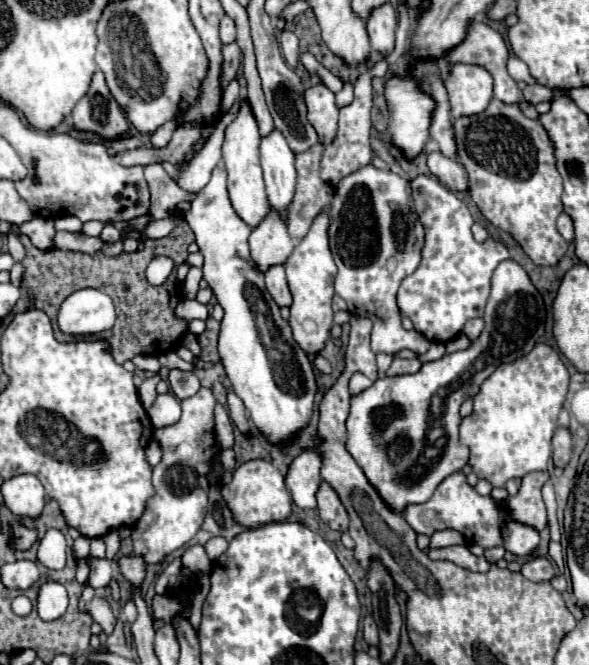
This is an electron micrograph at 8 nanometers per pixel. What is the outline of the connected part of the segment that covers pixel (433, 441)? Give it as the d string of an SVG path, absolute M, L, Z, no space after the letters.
M502 261L492 275L492 291L484 311L484 331L478 339L470 343L468 349L444 355L438 361L424 363L422 369L414 375L396 375L396 377L380 377L362 391L360 395L350 399L350 415L346 421L348 427L348 451L356 463L360 463L362 471L372 479L372 485L396 507L396 511L404 511L410 503L424 503L432 497L436 487L452 473L460 471L468 463L468 449L458 441L458 425L460 425L460 405L464 399L474 397L480 389L480 383L492 375L492 371L502 363L512 363L518 357L528 355L536 341L544 335L544 319L546 309L542 295L532 285L528 273L516 261Z

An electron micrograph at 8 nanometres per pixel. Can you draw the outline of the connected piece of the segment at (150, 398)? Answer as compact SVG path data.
M154 375L151 378L143 380L138 388L140 401L145 409L151 407L157 397L156 385L161 380L160 375Z

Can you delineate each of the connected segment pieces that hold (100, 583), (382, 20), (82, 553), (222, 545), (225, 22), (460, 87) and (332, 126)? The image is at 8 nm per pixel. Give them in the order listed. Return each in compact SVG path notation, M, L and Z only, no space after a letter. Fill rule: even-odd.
M92 559L90 561L90 577L88 583L94 589L102 589L112 581L112 563L108 559Z
M384 3L376 9L372 9L366 19L366 29L368 29L372 49L376 49L378 53L384 53L384 55L390 53L394 49L396 25L398 25L398 17L390 3Z
M78 537L78 539L74 541L72 549L74 549L74 555L76 555L78 559L86 557L88 551L90 551L90 539L88 539L88 537Z
M221 536L213 537L204 546L211 561L215 561L228 548L228 541Z
M226 15L226 17L222 19L222 23L220 23L220 41L222 41L224 45L228 45L228 43L234 43L234 39L236 39L234 21Z
M452 65L444 85L448 91L450 115L454 119L482 113L492 99L492 75L480 65Z
M312 85L304 91L304 103L308 107L308 121L316 129L320 141L328 145L336 137L338 127L338 109L334 93L324 85Z

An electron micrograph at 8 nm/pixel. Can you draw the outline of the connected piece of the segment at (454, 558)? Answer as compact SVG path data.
M452 545L452 547L442 547L442 549L428 549L428 557L430 559L446 559L452 561L456 565L462 565L464 569L470 571L488 571L490 563L484 557L476 557L468 551L466 545Z

